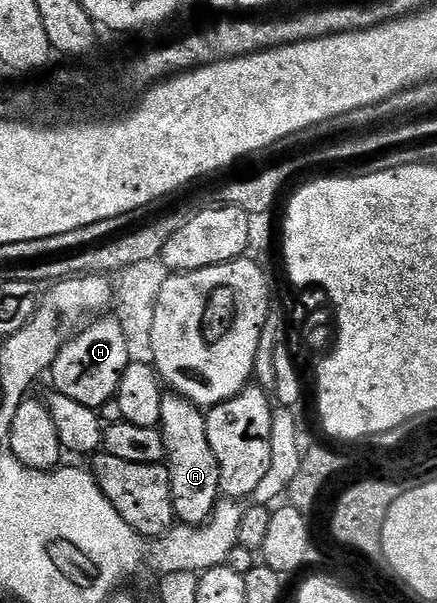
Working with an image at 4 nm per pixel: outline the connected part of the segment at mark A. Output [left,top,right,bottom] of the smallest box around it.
[158,391,220,525]

